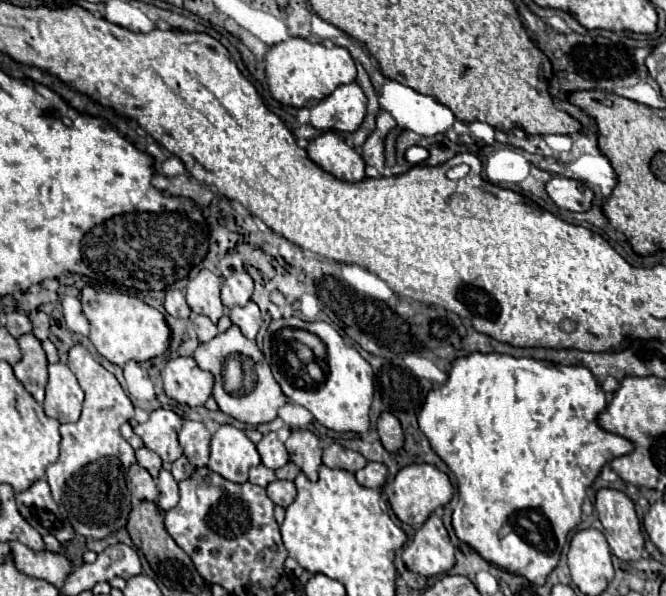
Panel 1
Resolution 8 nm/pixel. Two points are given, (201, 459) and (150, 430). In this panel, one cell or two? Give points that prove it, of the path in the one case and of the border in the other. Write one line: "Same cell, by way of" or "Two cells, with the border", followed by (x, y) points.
Two cells, with the border (183, 455), (183, 450), (181, 449), (181, 446), (178, 442), (177, 435), (178, 432), (182, 429), (184, 417)

